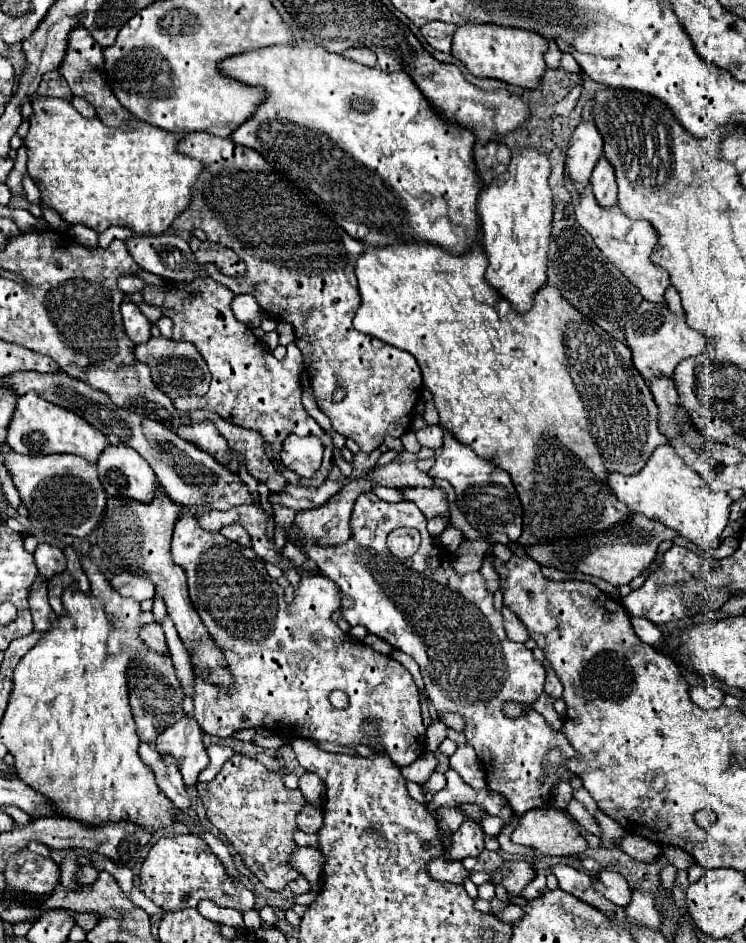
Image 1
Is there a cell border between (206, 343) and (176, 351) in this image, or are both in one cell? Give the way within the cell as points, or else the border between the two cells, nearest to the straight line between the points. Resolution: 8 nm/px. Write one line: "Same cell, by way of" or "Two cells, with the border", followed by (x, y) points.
Two cells, with the border (171, 339), (172, 341), (190, 342), (196, 345), (197, 350), (205, 359), (212, 376), (209, 391), (204, 396), (180, 397), (173, 401)

